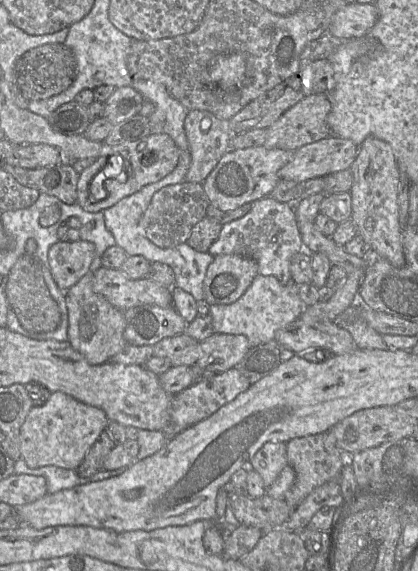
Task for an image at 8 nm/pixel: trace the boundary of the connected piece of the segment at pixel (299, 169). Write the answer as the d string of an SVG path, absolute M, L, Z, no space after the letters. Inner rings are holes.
M330 135L291 153L289 161L278 172L279 179L302 183L350 169L357 151L358 146L351 140Z

